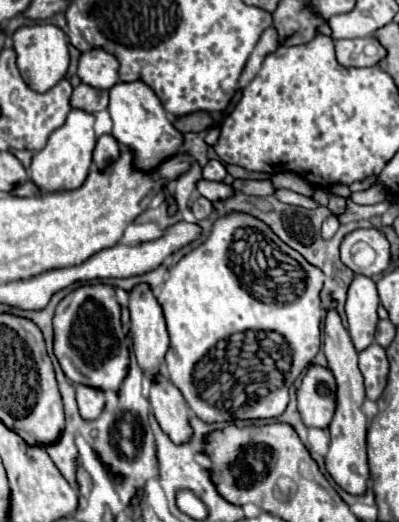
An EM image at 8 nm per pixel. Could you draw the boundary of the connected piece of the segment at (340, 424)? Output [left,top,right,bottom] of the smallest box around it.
[323,301,369,495]

